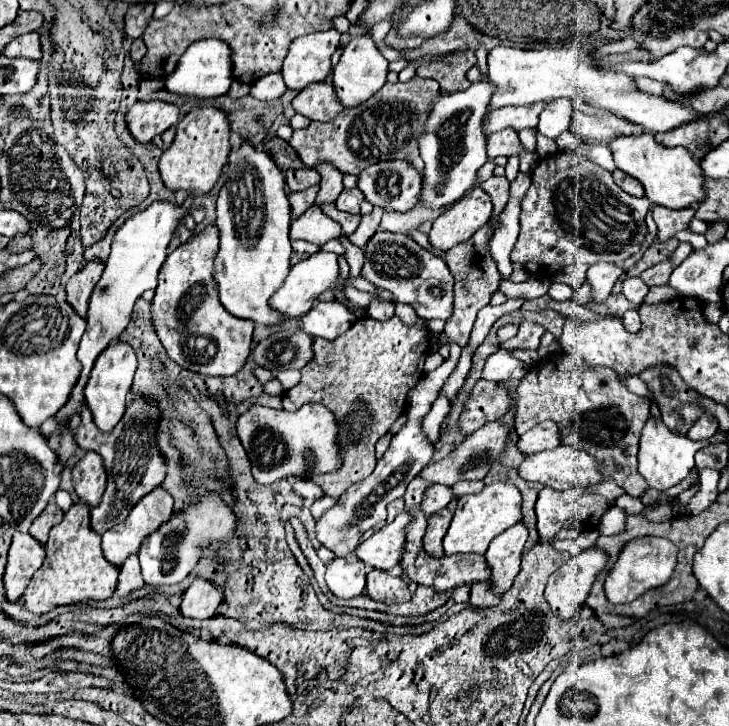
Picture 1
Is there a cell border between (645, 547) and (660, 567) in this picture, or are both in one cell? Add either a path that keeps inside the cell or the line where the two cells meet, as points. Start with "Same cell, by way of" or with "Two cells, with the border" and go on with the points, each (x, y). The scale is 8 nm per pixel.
Same cell, by way of (652, 555)

